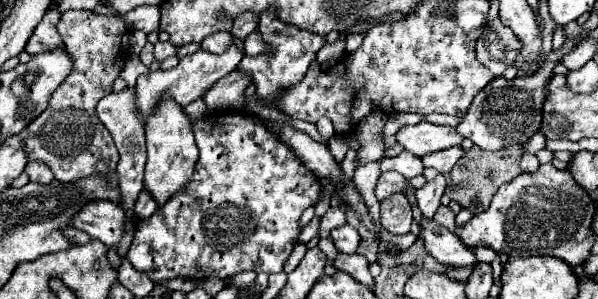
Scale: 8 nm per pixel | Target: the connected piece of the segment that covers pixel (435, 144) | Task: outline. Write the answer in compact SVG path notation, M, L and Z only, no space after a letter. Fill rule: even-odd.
M422 121L412 127L404 127L396 137L398 137L398 143L402 143L402 147L416 157L424 157L428 153L442 151L448 147L460 145L464 141L464 137L458 135L454 127L434 125L428 121Z

